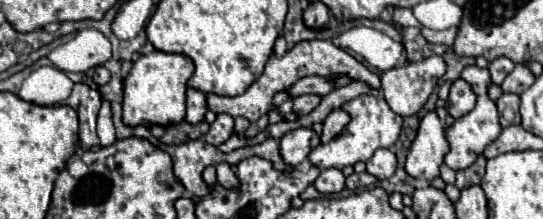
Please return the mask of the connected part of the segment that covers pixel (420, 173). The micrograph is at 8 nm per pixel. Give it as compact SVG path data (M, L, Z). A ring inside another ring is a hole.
M428 111L422 117L420 127L416 131L416 139L412 141L412 145L408 149L408 155L406 155L406 171L408 171L408 175L412 175L416 179L432 181L438 175L438 167L442 165L446 151L448 151L448 143L444 139L444 123L438 119L436 111Z

